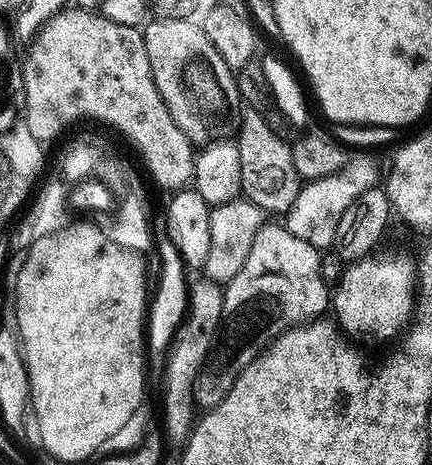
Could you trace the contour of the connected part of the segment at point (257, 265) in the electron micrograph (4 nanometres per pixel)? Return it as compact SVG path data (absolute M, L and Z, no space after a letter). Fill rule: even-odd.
M268 222L253 237L253 249L249 249L249 257L245 257L245 265L237 277L233 277L223 289L223 323L219 327L219 336L207 355L207 364L199 370L193 385L195 406L199 409L216 407L227 396L229 389L238 377L259 355L263 354L276 339L280 339L286 331L299 328L306 323L318 320L319 315L329 307L329 283L323 280L323 263L319 260L320 248L293 237L286 225L279 227Z

